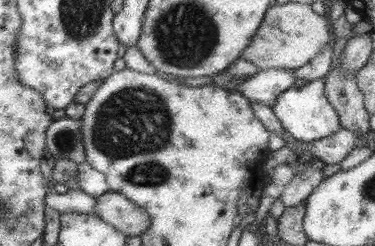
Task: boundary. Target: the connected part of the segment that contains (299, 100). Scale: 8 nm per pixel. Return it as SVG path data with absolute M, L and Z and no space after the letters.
M320 78L300 88L288 88L274 99L272 110L276 119L282 125L282 129L297 141L310 142L332 136L340 126L339 116L324 94L324 82L325 80Z

